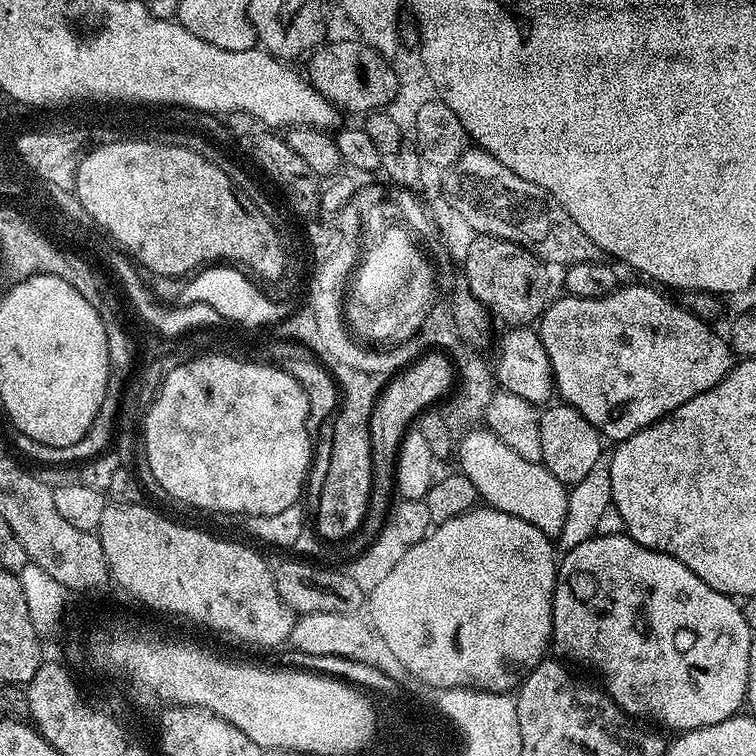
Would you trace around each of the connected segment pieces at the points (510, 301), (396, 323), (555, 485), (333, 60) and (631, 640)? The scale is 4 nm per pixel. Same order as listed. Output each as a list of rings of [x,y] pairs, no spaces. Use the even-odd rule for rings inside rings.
[[[477,235],[472,239],[476,240],[470,241],[468,249],[464,248],[462,252],[464,278],[468,282],[466,284],[467,291],[471,292],[472,296],[487,308],[497,321],[498,319],[505,320],[505,325],[508,326],[535,325],[550,303],[550,295],[548,296],[549,265],[545,264],[543,260],[539,260],[534,254],[530,254],[530,250],[509,240],[503,240],[497,236],[482,235]]]
[[[388,232],[388,235],[376,244],[376,248],[372,248],[372,252],[368,252],[368,260],[359,257],[346,295],[349,329],[361,341],[372,346],[403,344],[423,329],[424,320],[433,309],[428,305],[428,292],[432,292],[428,264],[424,264],[424,259],[422,264],[418,262],[420,252],[408,244],[408,236],[404,237],[404,232]]]
[[[469,430],[459,442],[459,471],[470,482],[474,482],[477,497],[489,508],[499,508],[506,514],[514,514],[522,518],[522,522],[530,522],[530,526],[538,526],[542,534],[556,538],[563,530],[566,522],[569,489],[544,467],[542,463],[526,462],[526,458],[518,458],[506,442],[502,442],[492,431],[476,432]]]
[[[359,39],[329,41],[311,53],[308,62],[306,74],[313,88],[339,109],[374,113],[389,107],[397,94],[399,82],[393,63]]]
[[[595,534],[590,539],[582,542],[581,545],[574,546],[573,549],[565,551],[562,559],[558,564],[558,571],[556,573],[556,589],[552,595],[552,643],[553,649],[557,648],[561,652],[561,657],[569,656],[576,664],[585,664],[588,668],[593,668],[598,675],[604,679],[602,683],[603,691],[607,692],[611,696],[614,703],[627,712],[629,716],[635,718],[637,721],[645,722],[644,720],[653,720],[656,724],[661,724],[664,728],[676,728],[677,733],[689,732],[695,728],[701,728],[702,726],[714,726],[718,722],[722,722],[726,718],[737,715],[745,707],[746,697],[748,695],[748,663],[750,662],[750,646],[754,642],[754,631],[746,624],[746,619],[743,618],[742,607],[733,597],[722,594],[718,590],[714,590],[710,586],[706,586],[706,582],[702,582],[702,578],[698,578],[698,574],[694,574],[694,570],[690,570],[686,566],[682,566],[682,562],[678,562],[678,558],[670,558],[670,554],[662,554],[661,552],[655,552],[650,550],[646,546],[642,546],[638,542],[634,542],[632,537],[627,534],[621,534],[619,536],[599,536]]]

